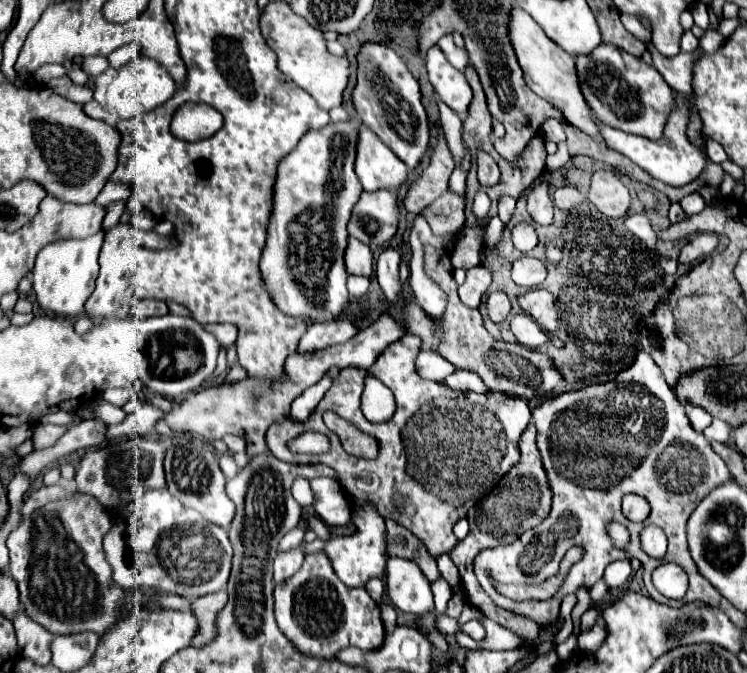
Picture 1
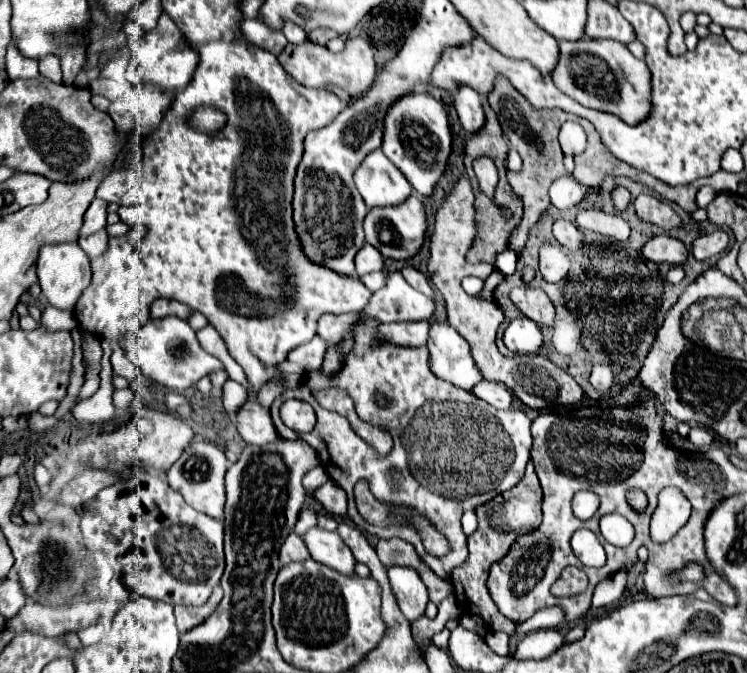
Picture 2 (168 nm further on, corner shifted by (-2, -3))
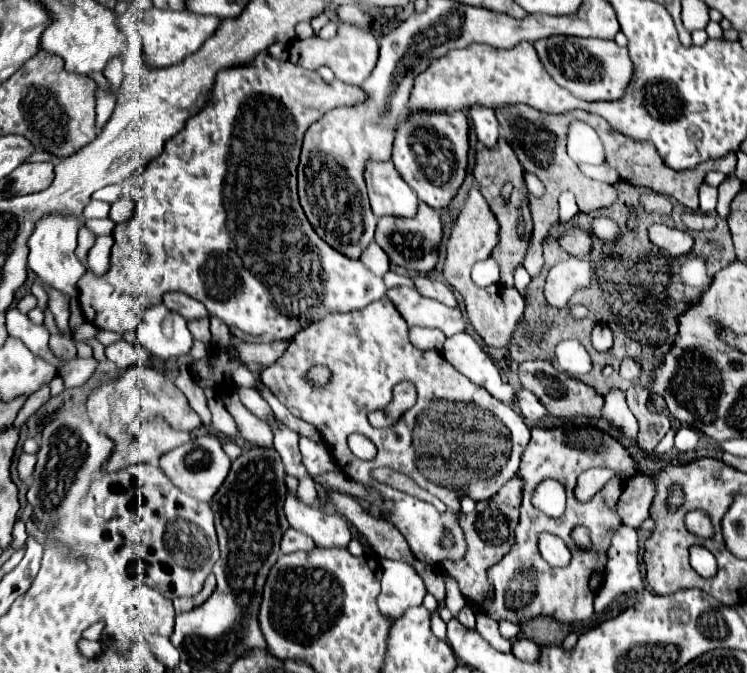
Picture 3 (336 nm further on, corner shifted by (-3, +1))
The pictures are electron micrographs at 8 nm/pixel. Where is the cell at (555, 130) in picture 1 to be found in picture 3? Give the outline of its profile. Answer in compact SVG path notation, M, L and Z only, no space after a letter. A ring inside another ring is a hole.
M574 120L568 128L568 154L574 162L600 165L604 162L604 148L594 132L586 122Z

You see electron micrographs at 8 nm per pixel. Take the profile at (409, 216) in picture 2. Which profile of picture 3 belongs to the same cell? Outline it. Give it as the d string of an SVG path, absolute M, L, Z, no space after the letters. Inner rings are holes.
M418 204L418 212L414 218L398 218L398 216L382 216L378 218L378 228L374 234L374 242L388 254L388 258L404 266L408 270L416 270L420 274L432 270L438 262L438 244L442 240L442 224L438 212L428 204Z

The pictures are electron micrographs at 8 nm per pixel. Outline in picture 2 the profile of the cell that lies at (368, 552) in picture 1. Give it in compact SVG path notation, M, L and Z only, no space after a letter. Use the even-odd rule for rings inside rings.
M313 526L303 534L303 540L305 540L313 560L317 560L329 568L337 568L339 572L353 574L355 558L351 554L349 546L341 540L341 536L337 532L325 532L323 528Z

